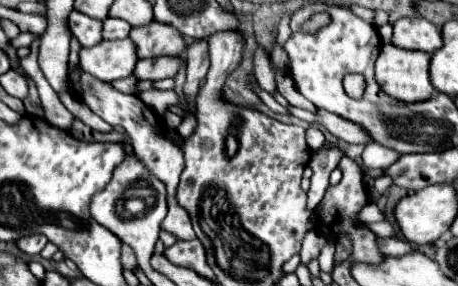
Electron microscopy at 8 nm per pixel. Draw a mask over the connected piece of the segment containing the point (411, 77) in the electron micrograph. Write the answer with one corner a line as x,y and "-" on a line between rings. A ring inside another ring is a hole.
383,45
375,63
375,81
385,93
403,103
429,99
435,89
429,83
429,55

